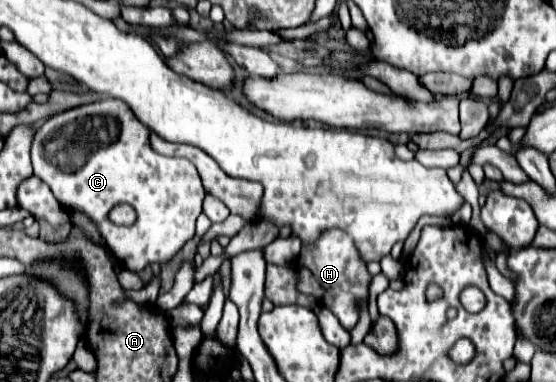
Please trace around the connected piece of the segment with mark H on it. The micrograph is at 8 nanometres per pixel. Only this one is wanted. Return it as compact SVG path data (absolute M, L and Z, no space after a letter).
M327 229L319 235L317 241L301 247L301 253L297 257L297 267L299 267L297 291L313 295L319 305L327 307L339 319L339 323L347 331L351 331L359 321L361 313L359 301L369 299L369 283L371 283L367 263L359 257L353 239L339 229Z

